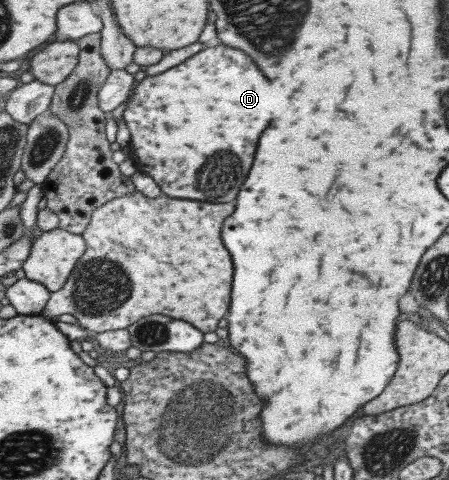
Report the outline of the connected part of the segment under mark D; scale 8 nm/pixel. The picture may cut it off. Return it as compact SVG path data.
M208 45L202 47L196 55L188 57L183 63L166 69L162 73L154 76L146 76L136 86L132 87L134 91L128 99L128 104L122 112L123 121L130 133L129 147L134 166L144 175L149 175L160 188L161 194L166 197L174 197L176 199L202 199L206 203L226 203L234 202L234 197L248 173L248 167L252 163L252 151L256 149L256 139L260 137L260 133L266 129L270 117L272 117L272 99L270 99L270 83L266 77L262 77L262 73L254 67L254 63L236 49L224 47L224 45L216 45L212 49L208 49Z

